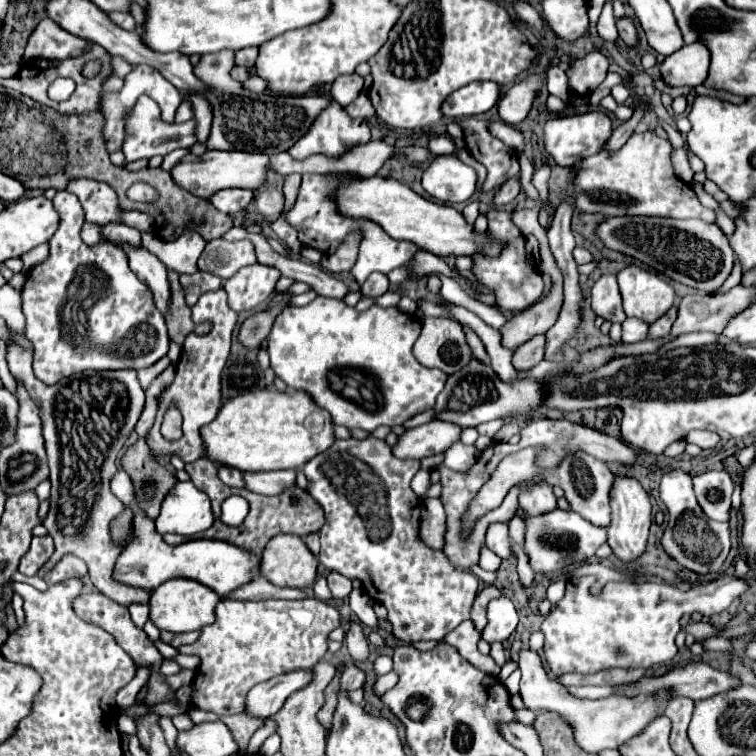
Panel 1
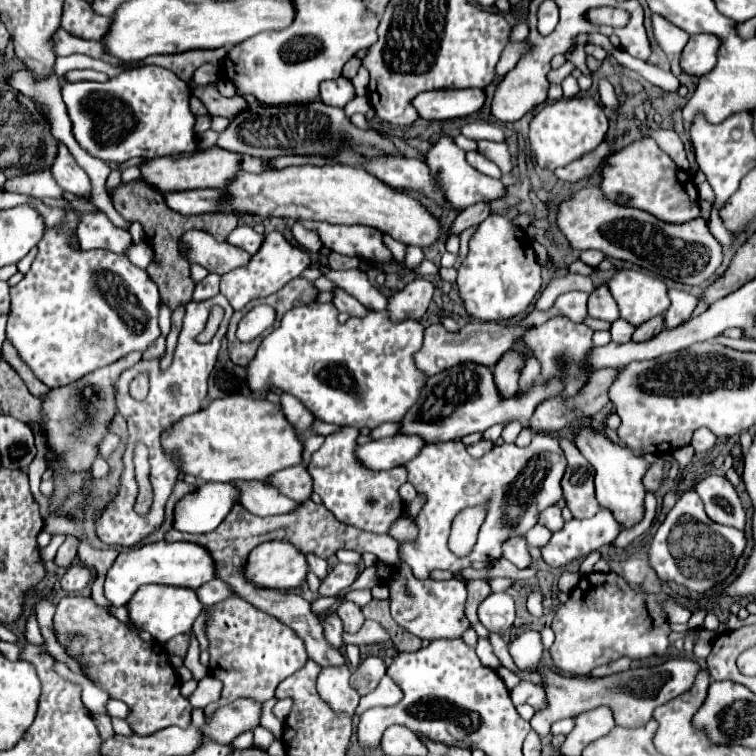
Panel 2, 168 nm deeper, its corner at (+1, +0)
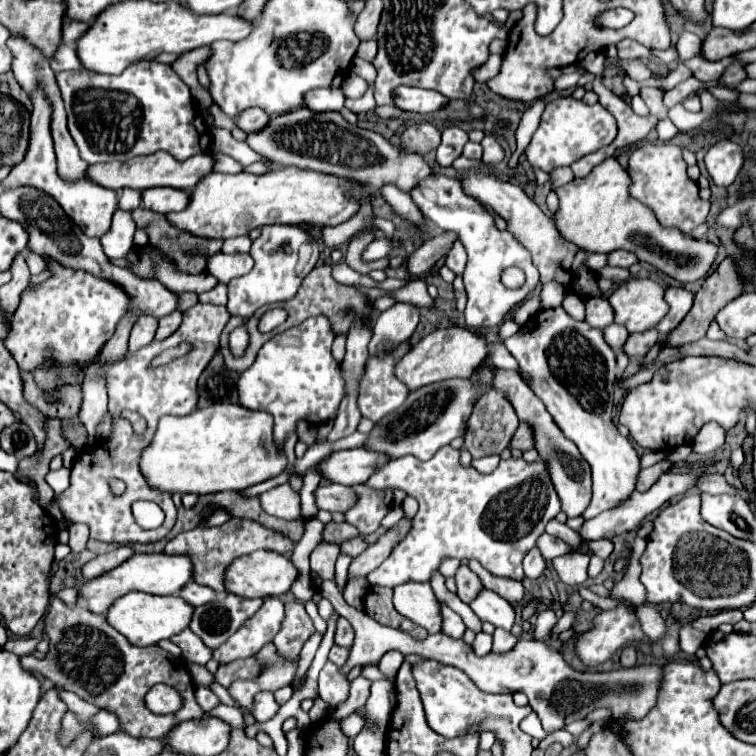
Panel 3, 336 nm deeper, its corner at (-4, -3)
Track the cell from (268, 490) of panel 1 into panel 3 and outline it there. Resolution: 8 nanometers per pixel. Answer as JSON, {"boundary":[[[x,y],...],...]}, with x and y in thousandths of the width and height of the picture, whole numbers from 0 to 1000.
{"boundary":[[[438,639],[433,644],[419,644],[417,657],[419,657],[419,671],[438,676],[438,679],[443,679],[443,676],[456,679],[456,673],[462,673],[472,663],[464,644],[446,642],[446,639]]]}

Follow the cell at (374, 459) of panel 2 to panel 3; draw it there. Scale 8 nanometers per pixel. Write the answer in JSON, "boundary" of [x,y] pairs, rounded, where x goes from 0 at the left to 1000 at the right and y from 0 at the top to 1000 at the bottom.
{"boundary":[[[475,591],[438,599],[433,607],[422,610],[417,620],[425,628],[425,634],[433,634],[438,639],[475,642],[483,639],[491,631],[491,626],[509,612],[512,604],[507,604],[504,599],[493,599]]]}

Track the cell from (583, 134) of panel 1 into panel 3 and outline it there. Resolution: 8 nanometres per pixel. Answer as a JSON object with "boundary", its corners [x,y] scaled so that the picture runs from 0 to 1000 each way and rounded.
{"boundary":[[[739,128],[724,136],[716,163],[702,181],[702,189],[694,197],[694,208],[708,224],[726,229],[734,221],[755,218],[771,205],[779,205],[806,192],[813,184],[813,179],[816,179],[813,157],[800,142],[795,142],[792,136],[774,139],[771,134],[758,131],[758,128]]]}

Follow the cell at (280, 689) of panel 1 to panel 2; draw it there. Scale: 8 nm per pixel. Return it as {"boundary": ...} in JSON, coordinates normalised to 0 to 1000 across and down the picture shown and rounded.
{"boundary":[[[315,923],[307,931],[286,939],[278,955],[270,958],[267,968],[275,979],[304,984],[315,971],[344,960],[344,947],[347,947],[347,929]]]}

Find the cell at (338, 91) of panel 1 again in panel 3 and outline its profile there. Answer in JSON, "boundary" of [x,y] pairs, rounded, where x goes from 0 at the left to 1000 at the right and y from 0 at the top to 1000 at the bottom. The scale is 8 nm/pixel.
{"boundary":[[[414,118],[401,128],[401,139],[406,144],[414,144],[414,149],[427,149],[427,147],[448,147],[454,142],[456,126],[451,118]]]}

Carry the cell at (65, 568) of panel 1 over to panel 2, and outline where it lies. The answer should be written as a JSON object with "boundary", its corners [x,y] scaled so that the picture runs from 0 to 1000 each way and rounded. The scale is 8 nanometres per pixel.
{"boundary":[[[87,709],[85,720],[74,730],[71,746],[74,749],[82,749],[82,751],[93,751],[98,746],[98,741],[101,741],[101,725],[103,725],[101,709]]]}

